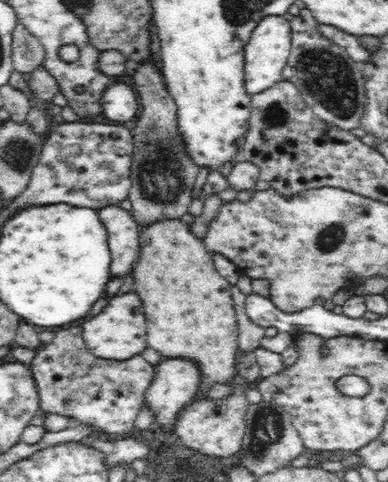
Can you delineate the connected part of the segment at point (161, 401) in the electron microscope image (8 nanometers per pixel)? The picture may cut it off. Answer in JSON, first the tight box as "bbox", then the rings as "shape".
{"bbox":[142,359,201,431],"shape":[[[163,359],[156,366],[154,381],[147,386],[145,396],[142,398],[144,408],[152,412],[153,426],[160,428],[161,431],[175,430],[178,414],[198,397],[196,384],[199,380],[201,375],[195,363],[183,359]]]}

